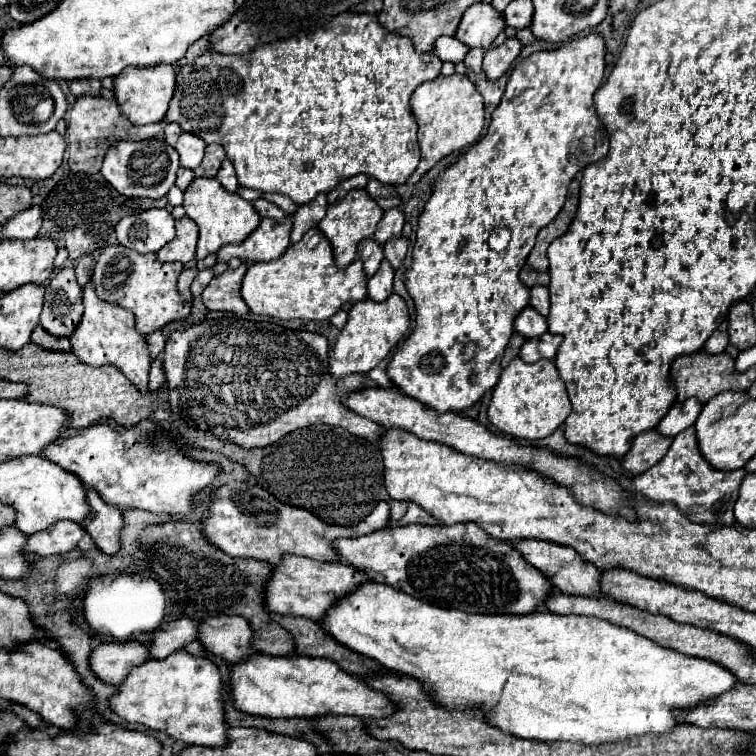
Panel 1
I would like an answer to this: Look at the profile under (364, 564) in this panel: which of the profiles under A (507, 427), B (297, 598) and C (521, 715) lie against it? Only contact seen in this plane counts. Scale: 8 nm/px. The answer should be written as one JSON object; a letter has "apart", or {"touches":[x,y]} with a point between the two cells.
{"A":"apart","B":{"touches":[357,569]},"C":{"touches":[451,608]}}

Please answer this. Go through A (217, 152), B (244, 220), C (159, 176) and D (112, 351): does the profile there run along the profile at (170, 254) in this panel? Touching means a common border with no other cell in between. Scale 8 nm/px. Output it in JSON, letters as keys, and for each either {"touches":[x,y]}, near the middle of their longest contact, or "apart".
{"A":"apart","B":{"touches":[198,232]},"C":"apart","D":"apart"}

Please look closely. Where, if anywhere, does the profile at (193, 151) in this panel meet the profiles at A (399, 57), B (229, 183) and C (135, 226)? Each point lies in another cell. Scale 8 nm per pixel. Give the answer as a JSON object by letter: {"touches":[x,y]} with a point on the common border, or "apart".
{"A":{"touches":[196,135]},"B":"apart","C":"apart"}

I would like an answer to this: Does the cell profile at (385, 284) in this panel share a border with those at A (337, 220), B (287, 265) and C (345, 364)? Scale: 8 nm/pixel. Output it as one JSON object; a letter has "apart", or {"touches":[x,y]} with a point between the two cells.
{"A":"apart","B":{"touches":[366,287]},"C":{"touches":[379,301]}}

